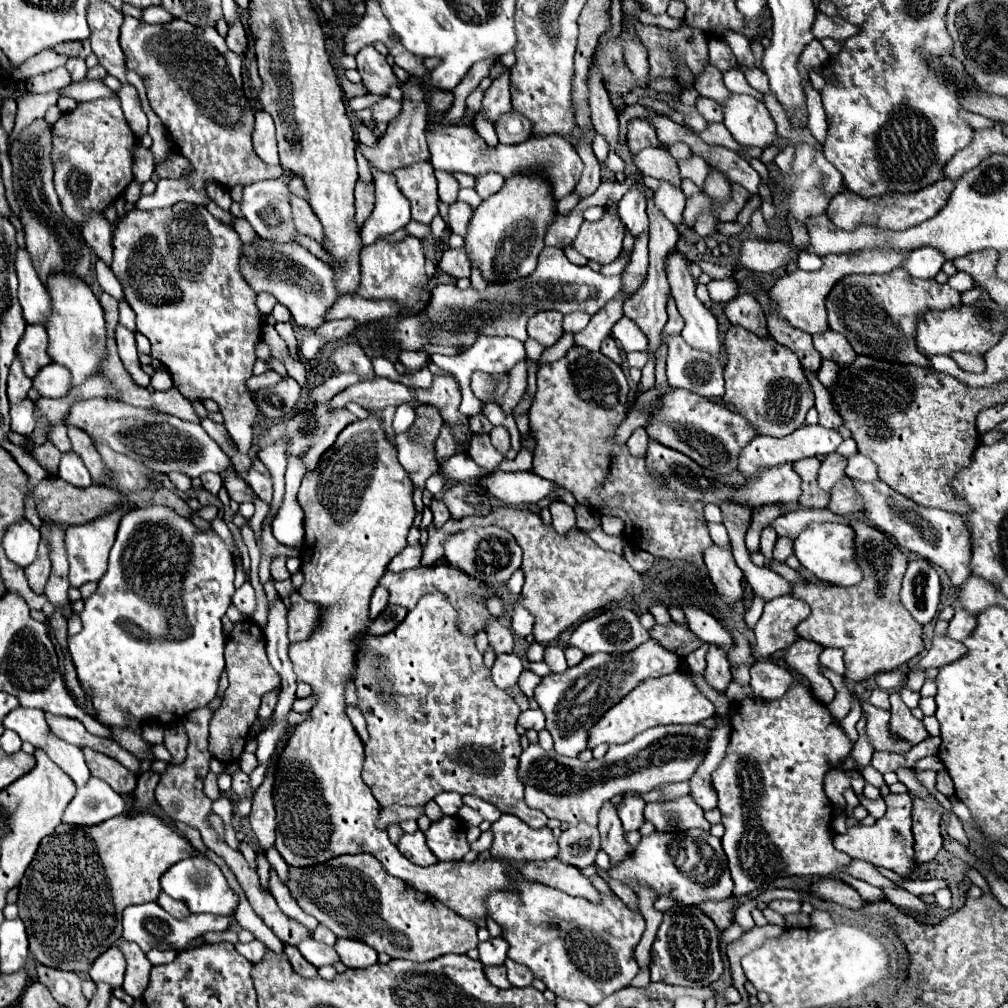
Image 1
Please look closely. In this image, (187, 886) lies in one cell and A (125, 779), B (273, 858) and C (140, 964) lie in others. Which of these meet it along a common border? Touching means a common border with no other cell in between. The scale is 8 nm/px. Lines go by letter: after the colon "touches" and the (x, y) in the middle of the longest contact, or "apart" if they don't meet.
A: apart
B: apart
C: apart

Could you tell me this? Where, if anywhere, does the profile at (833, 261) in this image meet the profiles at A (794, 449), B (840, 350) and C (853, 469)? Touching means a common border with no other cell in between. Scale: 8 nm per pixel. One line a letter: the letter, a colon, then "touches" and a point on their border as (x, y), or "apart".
A: apart
B: touches (820, 331)
C: apart

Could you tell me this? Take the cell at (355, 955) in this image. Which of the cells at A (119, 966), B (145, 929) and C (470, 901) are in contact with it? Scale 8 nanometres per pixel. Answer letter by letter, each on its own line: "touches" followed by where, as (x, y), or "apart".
A: apart
B: apart
C: apart

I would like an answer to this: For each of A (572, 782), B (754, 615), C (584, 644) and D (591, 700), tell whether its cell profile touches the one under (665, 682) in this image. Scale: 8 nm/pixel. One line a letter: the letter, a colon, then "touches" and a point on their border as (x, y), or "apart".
A: touches (634, 737)
B: apart
C: apart
D: touches (621, 700)

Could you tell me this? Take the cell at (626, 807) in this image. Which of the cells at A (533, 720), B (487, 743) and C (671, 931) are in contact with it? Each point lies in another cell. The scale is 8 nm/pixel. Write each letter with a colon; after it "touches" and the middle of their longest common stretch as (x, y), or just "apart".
A: apart
B: apart
C: apart

